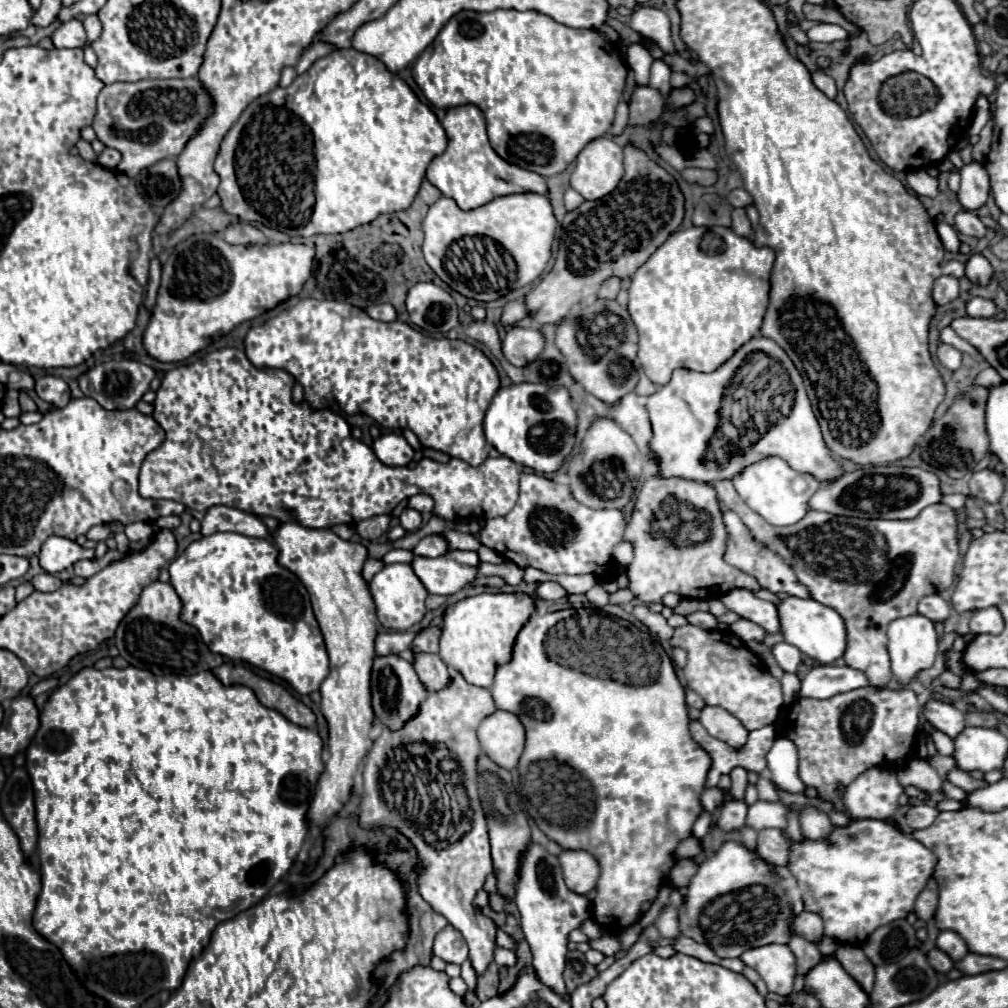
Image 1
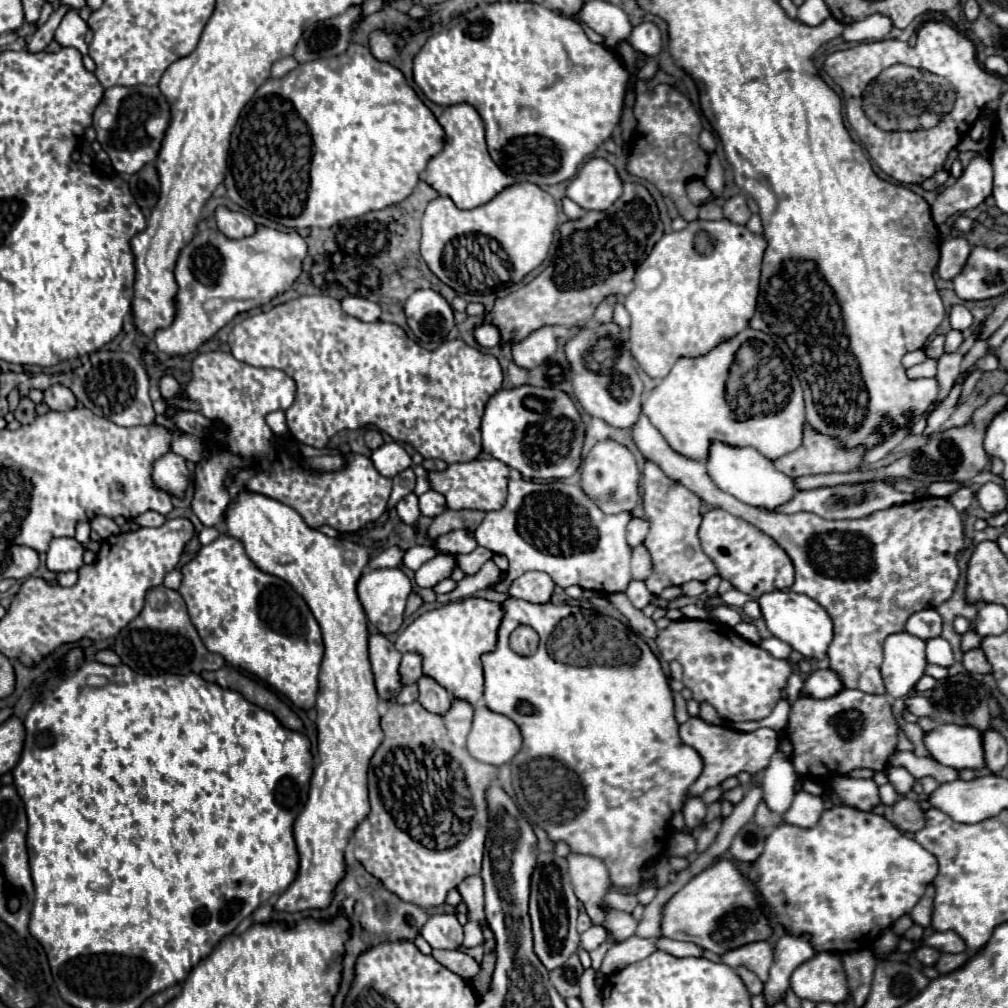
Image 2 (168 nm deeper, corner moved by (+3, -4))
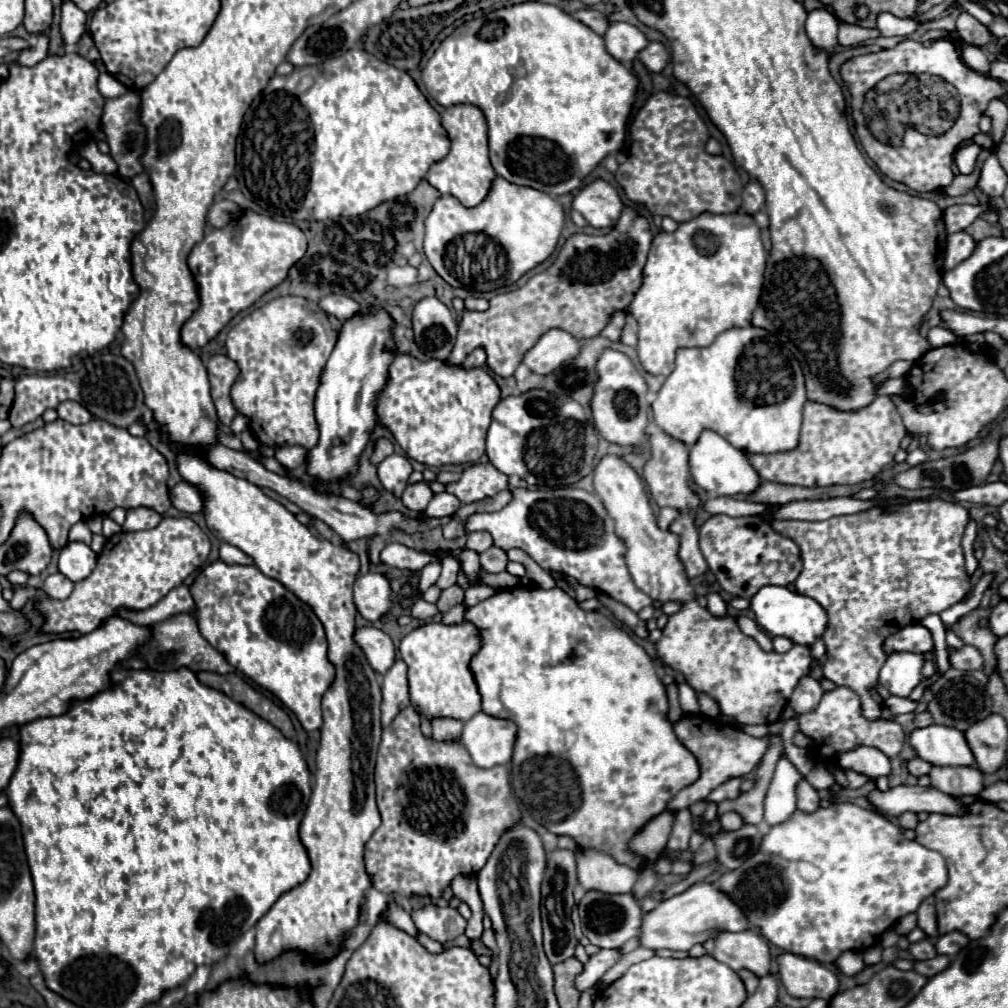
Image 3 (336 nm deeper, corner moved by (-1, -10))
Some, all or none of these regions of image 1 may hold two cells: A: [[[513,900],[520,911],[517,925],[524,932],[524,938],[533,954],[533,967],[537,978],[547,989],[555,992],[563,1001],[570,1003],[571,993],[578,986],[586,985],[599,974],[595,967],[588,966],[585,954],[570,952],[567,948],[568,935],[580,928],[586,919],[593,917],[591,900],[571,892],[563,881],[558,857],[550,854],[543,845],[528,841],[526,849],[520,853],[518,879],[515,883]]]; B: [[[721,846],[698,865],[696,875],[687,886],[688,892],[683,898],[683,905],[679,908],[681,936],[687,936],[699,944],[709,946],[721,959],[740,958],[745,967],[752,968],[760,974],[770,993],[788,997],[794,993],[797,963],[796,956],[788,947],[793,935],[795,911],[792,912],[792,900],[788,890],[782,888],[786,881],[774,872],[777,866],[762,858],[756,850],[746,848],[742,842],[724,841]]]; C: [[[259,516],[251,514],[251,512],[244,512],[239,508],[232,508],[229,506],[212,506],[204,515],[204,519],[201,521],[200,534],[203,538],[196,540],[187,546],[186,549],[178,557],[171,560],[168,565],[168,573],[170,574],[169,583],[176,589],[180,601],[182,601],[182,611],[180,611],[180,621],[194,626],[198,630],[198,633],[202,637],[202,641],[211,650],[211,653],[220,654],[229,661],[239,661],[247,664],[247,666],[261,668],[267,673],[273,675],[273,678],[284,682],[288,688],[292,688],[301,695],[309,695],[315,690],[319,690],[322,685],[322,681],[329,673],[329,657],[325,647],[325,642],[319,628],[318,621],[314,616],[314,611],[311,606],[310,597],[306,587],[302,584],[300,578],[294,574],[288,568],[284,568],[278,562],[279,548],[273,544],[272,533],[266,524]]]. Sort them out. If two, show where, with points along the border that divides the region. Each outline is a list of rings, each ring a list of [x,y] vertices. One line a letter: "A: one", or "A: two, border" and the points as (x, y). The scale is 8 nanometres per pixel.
A: two, border (568, 950), (566, 952), (562, 977), (566, 989), (570, 993)
B: two, border (787, 945), (781, 943), (760, 945), (746, 950), (740, 955), (740, 958)
C: two, border (203, 536), (214, 531), (237, 531), (252, 537), (262, 537), (270, 540)

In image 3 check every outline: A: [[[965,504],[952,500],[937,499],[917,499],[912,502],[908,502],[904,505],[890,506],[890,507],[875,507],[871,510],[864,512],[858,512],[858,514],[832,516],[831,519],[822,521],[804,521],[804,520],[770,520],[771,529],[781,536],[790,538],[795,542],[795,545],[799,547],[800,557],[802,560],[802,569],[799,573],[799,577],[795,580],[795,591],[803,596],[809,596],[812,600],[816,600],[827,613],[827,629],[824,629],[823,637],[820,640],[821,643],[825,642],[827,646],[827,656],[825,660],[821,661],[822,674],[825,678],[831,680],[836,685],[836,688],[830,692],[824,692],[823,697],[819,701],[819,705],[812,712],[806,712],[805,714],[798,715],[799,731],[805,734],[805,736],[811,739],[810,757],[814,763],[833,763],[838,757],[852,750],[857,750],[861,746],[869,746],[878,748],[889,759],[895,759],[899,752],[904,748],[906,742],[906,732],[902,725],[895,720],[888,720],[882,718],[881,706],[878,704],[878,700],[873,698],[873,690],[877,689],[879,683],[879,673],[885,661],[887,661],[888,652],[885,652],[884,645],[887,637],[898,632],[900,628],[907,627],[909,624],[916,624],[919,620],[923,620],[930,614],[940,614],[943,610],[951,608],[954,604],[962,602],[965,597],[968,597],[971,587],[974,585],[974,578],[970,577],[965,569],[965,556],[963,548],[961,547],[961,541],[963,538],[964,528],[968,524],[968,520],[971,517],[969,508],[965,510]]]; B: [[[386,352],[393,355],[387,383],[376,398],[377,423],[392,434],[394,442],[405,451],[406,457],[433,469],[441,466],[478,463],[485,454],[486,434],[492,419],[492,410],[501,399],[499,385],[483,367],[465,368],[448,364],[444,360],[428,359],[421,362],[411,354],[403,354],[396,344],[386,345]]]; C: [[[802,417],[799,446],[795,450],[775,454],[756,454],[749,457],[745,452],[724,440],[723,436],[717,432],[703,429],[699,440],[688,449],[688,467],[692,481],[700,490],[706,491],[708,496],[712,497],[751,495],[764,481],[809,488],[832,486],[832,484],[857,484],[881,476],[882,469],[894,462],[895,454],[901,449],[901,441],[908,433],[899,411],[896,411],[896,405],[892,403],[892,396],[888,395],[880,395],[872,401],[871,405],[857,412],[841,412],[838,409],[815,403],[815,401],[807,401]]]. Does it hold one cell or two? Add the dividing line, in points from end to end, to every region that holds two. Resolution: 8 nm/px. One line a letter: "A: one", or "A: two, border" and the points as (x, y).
A: two, border (836, 687), (843, 685), (853, 691), (860, 699), (860, 708), (866, 717), (880, 717)
B: one
C: two, border (750, 457), (748, 461), (751, 466), (764, 480)

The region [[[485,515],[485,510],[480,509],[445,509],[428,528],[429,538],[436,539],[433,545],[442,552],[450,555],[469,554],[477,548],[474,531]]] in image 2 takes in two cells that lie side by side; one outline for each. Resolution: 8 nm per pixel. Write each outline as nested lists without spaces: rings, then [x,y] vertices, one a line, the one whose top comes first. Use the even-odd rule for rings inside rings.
[[[445,509],[442,514],[433,519],[431,527],[428,528],[429,538],[439,538],[447,532],[452,532],[452,530],[463,529],[474,532],[485,518],[485,515],[485,510],[480,509]]]
[[[452,530],[439,538],[436,538],[436,543],[433,544],[442,552],[453,554],[469,554],[477,548],[477,539],[474,532],[467,530]]]

